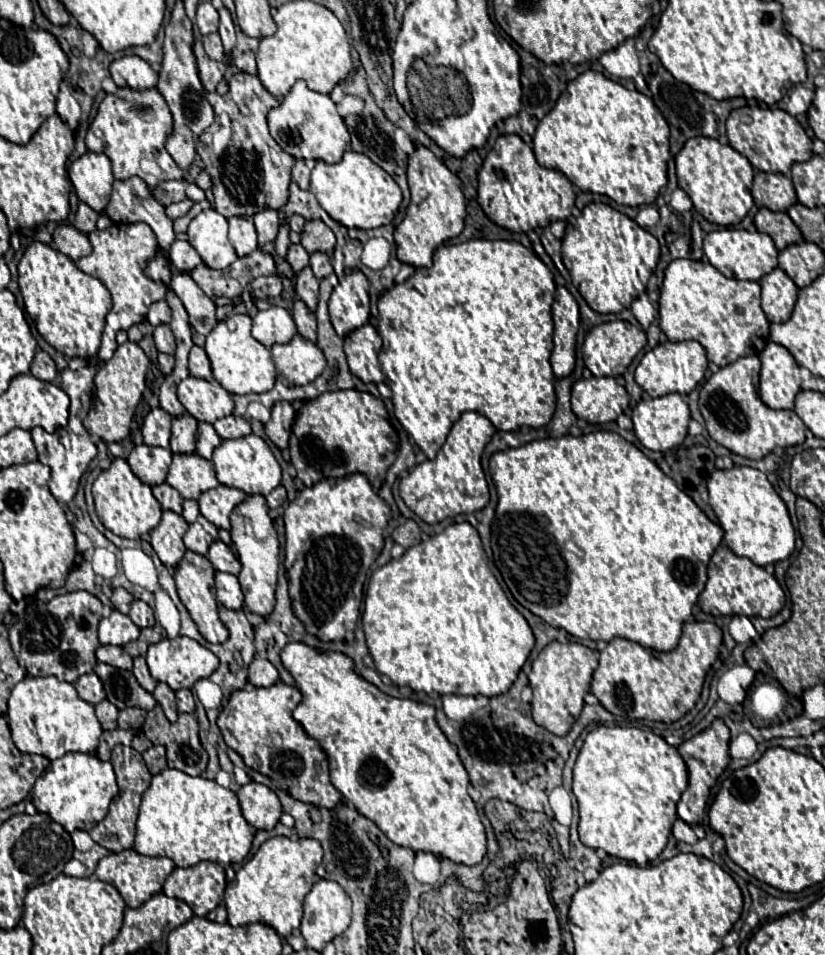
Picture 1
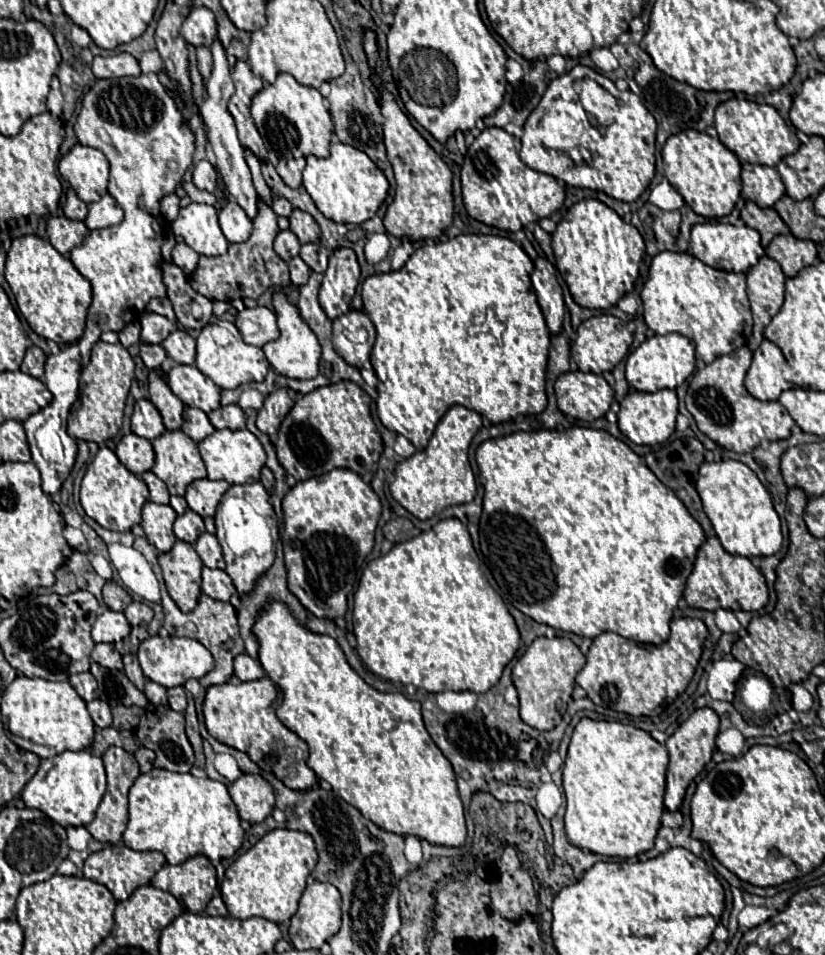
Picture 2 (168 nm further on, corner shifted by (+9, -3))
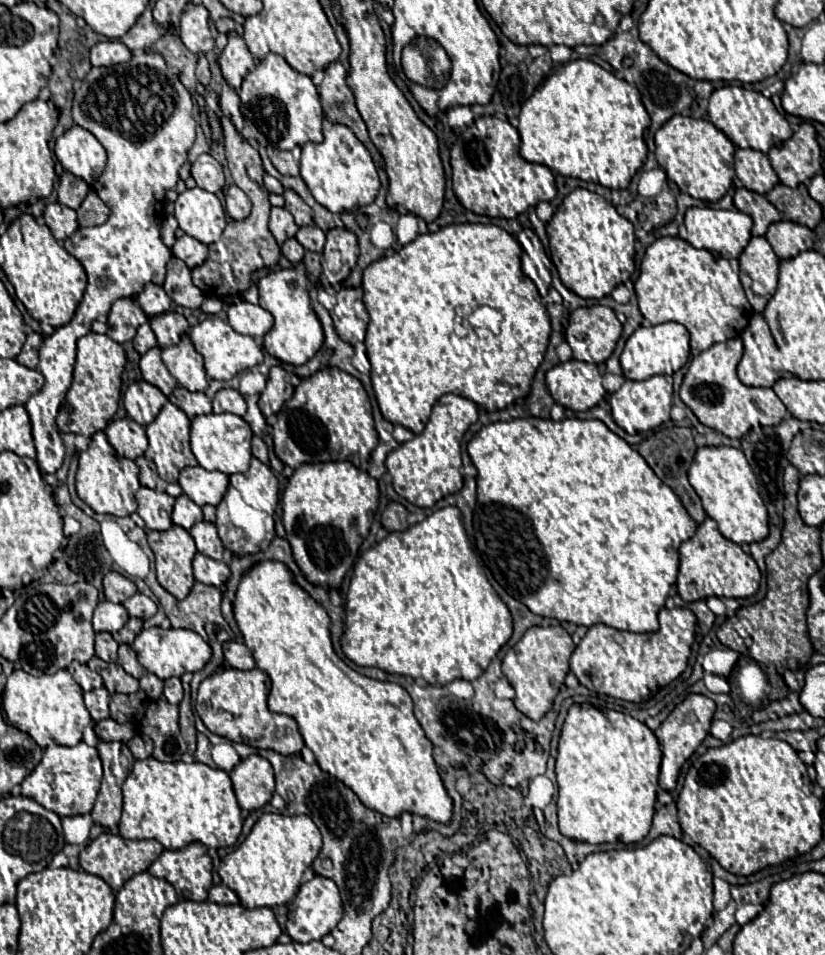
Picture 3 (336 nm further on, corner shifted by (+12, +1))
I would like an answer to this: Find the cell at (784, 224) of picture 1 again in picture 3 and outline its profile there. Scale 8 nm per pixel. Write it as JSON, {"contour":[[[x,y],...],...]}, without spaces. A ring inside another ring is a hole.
{"contour":[[[744,187],[736,189],[734,205],[736,205],[738,211],[742,211],[742,213],[746,213],[754,219],[754,227],[752,227],[754,237],[762,237],[774,221],[782,219],[782,213],[764,195],[752,193]]]}

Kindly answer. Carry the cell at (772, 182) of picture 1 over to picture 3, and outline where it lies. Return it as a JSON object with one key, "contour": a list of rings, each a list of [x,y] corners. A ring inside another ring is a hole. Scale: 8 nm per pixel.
{"contour":[[[736,149],[734,157],[736,175],[742,185],[754,193],[766,195],[774,185],[780,183],[778,175],[774,173],[768,155],[754,151],[754,149]]]}

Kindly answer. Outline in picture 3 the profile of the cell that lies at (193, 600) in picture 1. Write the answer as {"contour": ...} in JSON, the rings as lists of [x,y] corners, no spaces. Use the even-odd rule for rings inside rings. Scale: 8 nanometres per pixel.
{"contour":[[[172,525],[168,531],[150,531],[148,533],[148,545],[154,551],[156,557],[156,575],[158,575],[158,583],[172,593],[176,599],[182,599],[190,593],[192,585],[194,585],[194,575],[192,575],[192,559],[198,553],[194,539],[190,537],[190,533],[178,525]]]}

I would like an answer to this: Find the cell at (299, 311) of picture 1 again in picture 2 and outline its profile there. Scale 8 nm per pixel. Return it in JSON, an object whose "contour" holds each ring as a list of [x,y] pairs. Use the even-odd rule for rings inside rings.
{"contour":[[[259,199],[259,211],[257,217],[253,219],[253,233],[247,241],[243,243],[231,243],[230,250],[225,255],[217,257],[207,257],[203,255],[199,259],[197,269],[189,275],[191,287],[201,293],[207,299],[215,301],[233,301],[233,299],[257,299],[263,291],[269,287],[287,287],[289,281],[289,267],[287,263],[275,253],[273,249],[273,239],[279,231],[277,227],[277,215],[275,211]]]}

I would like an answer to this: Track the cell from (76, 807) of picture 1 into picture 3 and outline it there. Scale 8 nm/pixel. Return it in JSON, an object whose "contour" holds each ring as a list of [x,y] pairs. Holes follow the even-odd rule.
{"contour":[[[84,741],[76,747],[50,745],[46,747],[42,761],[22,781],[22,795],[38,801],[42,807],[54,811],[58,817],[72,817],[90,813],[102,783],[102,763],[96,747],[88,747]]]}

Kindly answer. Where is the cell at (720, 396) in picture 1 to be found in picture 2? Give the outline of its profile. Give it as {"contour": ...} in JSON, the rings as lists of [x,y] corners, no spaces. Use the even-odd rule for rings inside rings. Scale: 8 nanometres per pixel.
{"contour":[[[739,347],[727,355],[717,357],[713,363],[705,365],[693,375],[685,395],[685,405],[693,415],[699,431],[735,453],[749,453],[763,439],[787,439],[795,423],[779,401],[759,401],[747,393],[743,377],[751,365],[751,357],[753,353],[749,347]]]}

